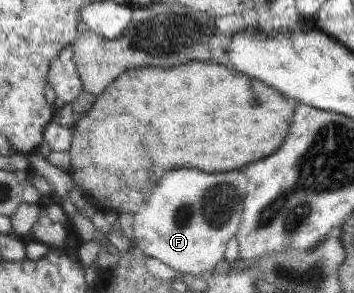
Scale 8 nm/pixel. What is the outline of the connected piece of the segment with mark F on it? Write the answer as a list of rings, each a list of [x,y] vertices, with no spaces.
[[[195,168],[165,172],[153,194],[148,196],[134,215],[134,239],[147,257],[156,258],[182,275],[202,276],[225,259],[227,243],[236,236],[243,216],[248,181],[241,172],[205,174]]]

